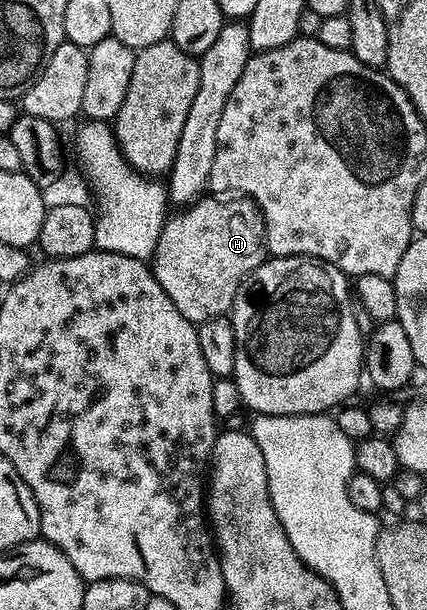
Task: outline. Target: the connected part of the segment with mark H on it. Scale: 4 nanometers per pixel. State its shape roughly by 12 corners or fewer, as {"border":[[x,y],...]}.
{"border":[[245,198],[169,217],[154,278],[197,326],[234,307],[264,259]]}

